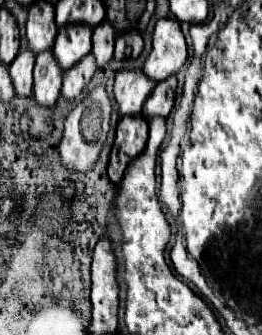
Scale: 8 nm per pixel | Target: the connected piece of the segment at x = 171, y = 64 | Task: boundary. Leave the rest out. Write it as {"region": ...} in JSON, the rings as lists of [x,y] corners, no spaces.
{"region":[[[170,18],[158,20],[152,36],[152,52],[144,64],[144,74],[154,82],[164,82],[180,72],[186,60],[188,48],[180,24]]]}

